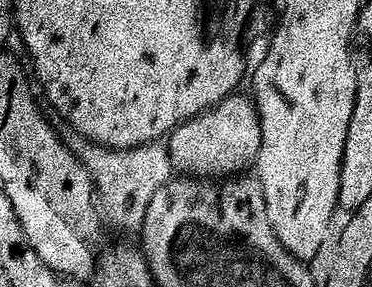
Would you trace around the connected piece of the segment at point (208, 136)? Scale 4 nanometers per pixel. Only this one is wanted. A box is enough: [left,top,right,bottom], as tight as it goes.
[168,92,261,180]

